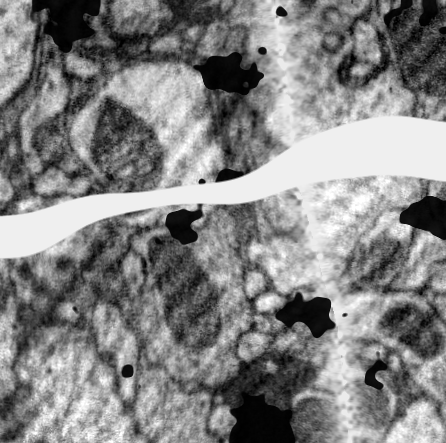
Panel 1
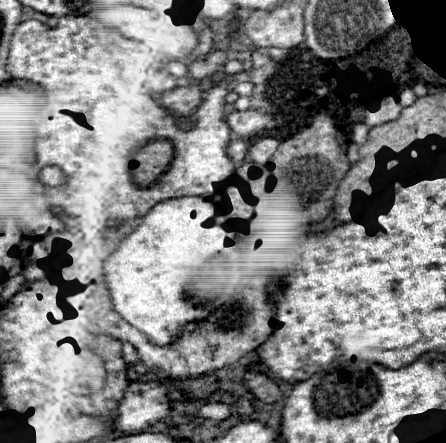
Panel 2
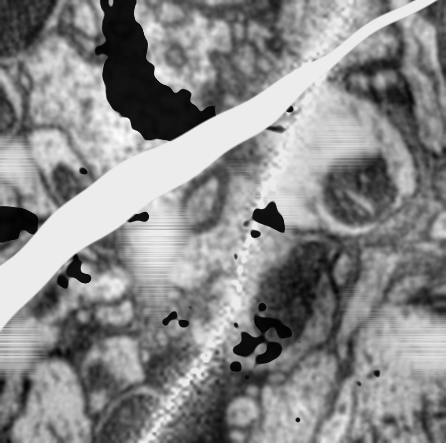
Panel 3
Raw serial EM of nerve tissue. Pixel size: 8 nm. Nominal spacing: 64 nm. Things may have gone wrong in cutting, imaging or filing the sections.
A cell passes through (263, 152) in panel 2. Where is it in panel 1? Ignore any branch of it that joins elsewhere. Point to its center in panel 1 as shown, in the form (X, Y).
(260, 324)

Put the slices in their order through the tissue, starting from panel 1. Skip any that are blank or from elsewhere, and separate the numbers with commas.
1, 3, 2

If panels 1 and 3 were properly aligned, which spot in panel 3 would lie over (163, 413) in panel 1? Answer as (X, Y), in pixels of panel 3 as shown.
(309, 398)

